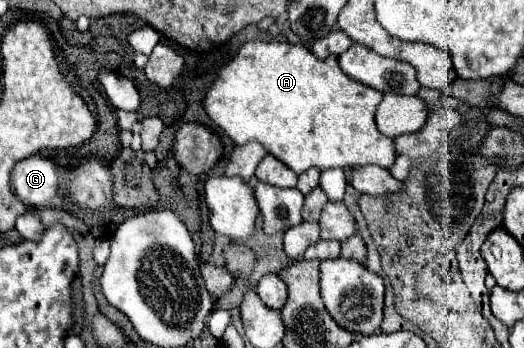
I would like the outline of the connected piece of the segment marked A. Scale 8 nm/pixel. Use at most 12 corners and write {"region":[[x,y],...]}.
{"region":[[248,41],[204,97],[298,175],[390,169],[382,93],[336,57]]}

